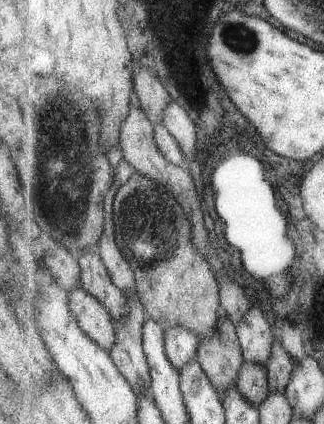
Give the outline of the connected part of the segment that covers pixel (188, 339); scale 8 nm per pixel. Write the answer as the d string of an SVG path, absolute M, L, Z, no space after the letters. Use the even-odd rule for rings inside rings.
M171 326L165 329L166 356L176 366L176 370L182 370L192 362L192 358L197 358L200 338L194 330L184 326Z

